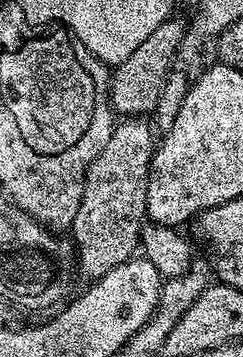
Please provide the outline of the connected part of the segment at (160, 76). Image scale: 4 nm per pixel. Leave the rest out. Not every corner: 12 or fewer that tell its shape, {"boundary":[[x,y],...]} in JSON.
{"boundary":[[170,16],[109,82],[114,114],[141,119],[159,103],[184,16]]}

